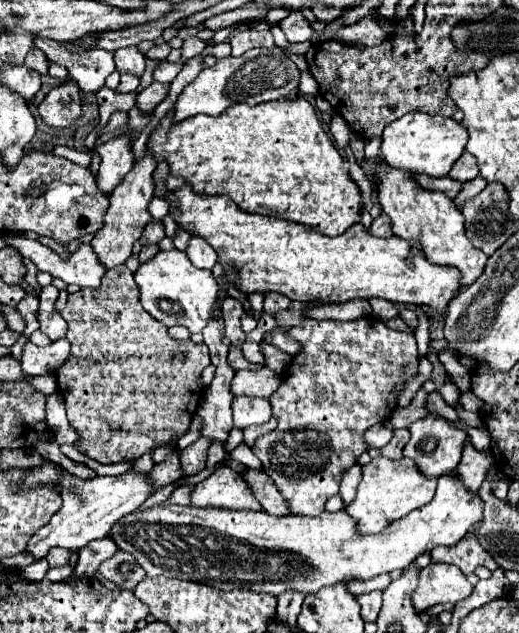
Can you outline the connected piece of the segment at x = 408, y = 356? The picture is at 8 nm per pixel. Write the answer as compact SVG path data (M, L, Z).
M291 303L291 309L277 313L279 325L303 345L303 353L293 357L289 371L283 377L281 387L269 397L273 415L279 425L275 431L259 437L253 445L253 453L263 463L263 471L275 481L283 499L297 515L321 515L331 495L339 493L341 475L353 467L361 453L369 449L365 443L365 431L377 423L385 423L397 407L399 393L405 383L417 375L417 343L409 333L393 331L375 317L359 321L313 321L303 317L303 309L309 303Z

